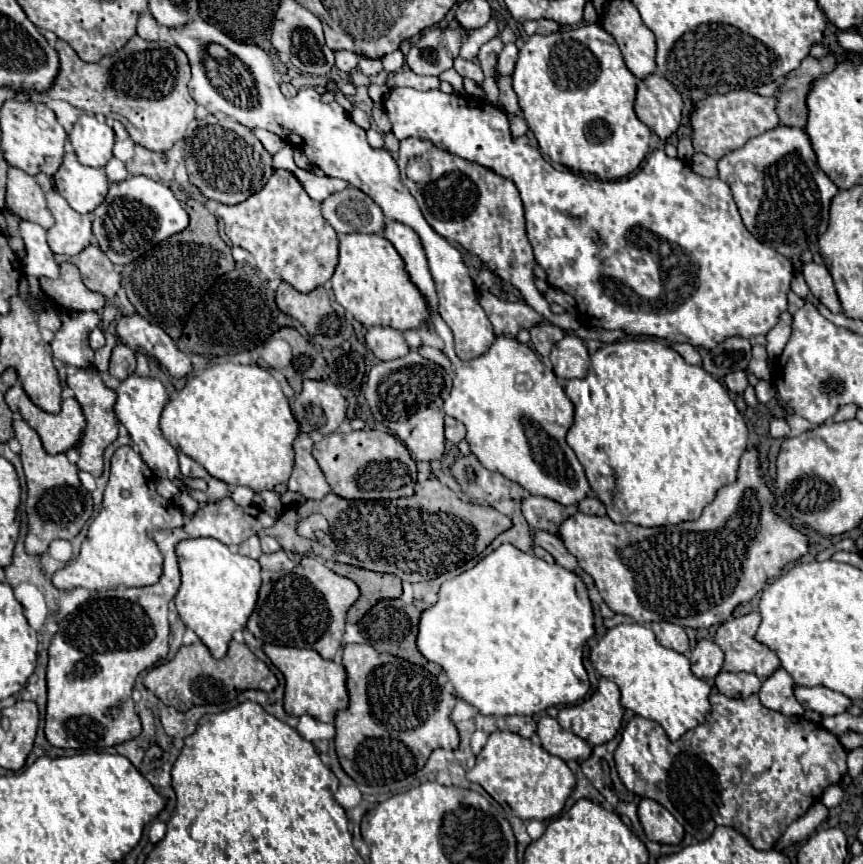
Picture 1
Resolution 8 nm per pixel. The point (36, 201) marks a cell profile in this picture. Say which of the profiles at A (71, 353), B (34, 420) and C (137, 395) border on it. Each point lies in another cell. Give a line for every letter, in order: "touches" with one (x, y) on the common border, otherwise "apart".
A: apart
B: apart
C: apart

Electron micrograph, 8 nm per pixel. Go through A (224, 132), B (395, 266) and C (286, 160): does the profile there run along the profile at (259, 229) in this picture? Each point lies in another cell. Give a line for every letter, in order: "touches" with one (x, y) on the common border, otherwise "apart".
A: touches (244, 199)
B: touches (337, 260)
C: touches (284, 169)

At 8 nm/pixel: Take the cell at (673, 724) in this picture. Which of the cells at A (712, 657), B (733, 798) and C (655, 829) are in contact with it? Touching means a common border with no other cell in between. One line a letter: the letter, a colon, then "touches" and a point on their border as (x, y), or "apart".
A: touches (694, 673)
B: touches (665, 730)
C: apart

